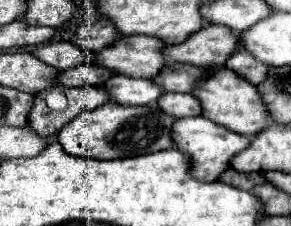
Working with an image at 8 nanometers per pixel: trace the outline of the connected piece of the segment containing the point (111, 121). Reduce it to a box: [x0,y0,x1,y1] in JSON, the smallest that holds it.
[58,103,174,159]

